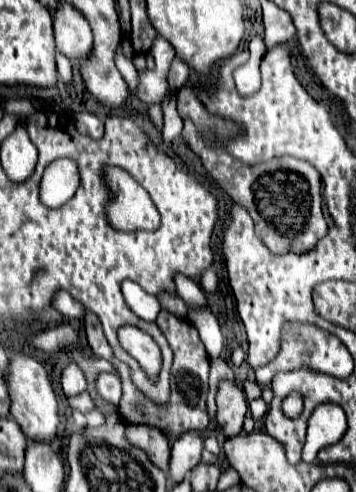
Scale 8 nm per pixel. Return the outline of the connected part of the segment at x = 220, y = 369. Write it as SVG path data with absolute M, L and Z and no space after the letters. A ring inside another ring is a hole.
M213 358L211 372L209 372L209 396L207 396L207 408L209 408L211 420L215 420L215 394L217 394L217 380L219 378L235 378L235 376L223 358Z

